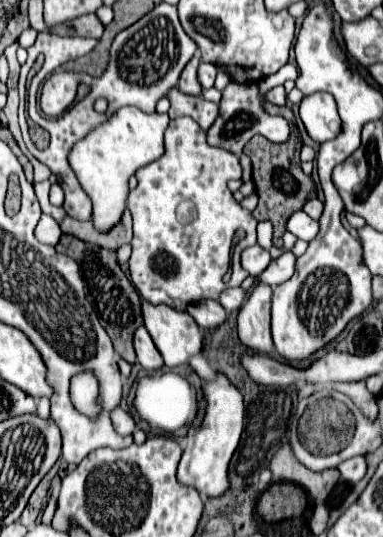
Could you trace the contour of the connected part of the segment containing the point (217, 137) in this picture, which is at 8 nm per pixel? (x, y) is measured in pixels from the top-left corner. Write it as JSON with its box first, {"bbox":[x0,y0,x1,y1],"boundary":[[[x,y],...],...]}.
{"bbox":[208,83,290,155],"boundary":[[[228,83],[226,89],[222,91],[218,117],[216,117],[216,121],[212,123],[212,127],[208,131],[210,145],[226,149],[226,151],[230,151],[234,155],[240,155],[242,147],[248,143],[248,139],[252,139],[252,135],[258,135],[258,133],[262,133],[272,143],[286,143],[288,137],[290,137],[288,121],[284,121],[282,117],[266,115],[264,109],[262,109],[262,101],[272,101],[276,105],[286,105],[286,91],[284,91],[284,87],[274,87],[270,93],[260,97],[258,95],[258,87],[252,85],[252,83],[244,83],[244,85]]]}

